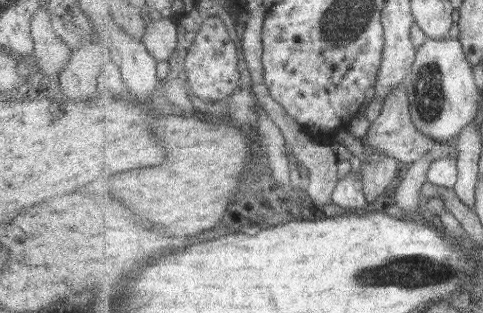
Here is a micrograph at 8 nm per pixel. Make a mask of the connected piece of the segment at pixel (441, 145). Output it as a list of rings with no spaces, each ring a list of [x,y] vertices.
[[[409,80],[402,82],[395,89],[396,93],[392,93],[392,95],[387,96],[381,102],[381,105],[383,105],[382,111],[371,124],[366,135],[362,138],[363,145],[375,145],[388,155],[397,157],[407,166],[411,166],[415,162],[420,161],[426,154],[434,156],[435,160],[446,156],[459,159],[460,152],[457,142],[435,141],[434,138],[426,135],[414,123],[412,101],[410,101],[411,87],[409,86]]]

